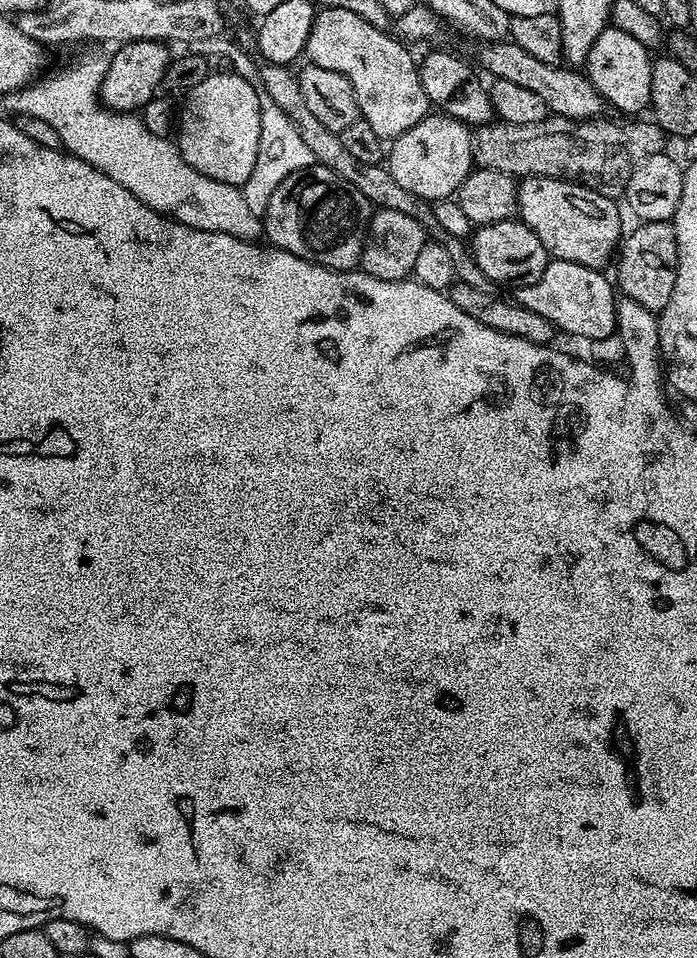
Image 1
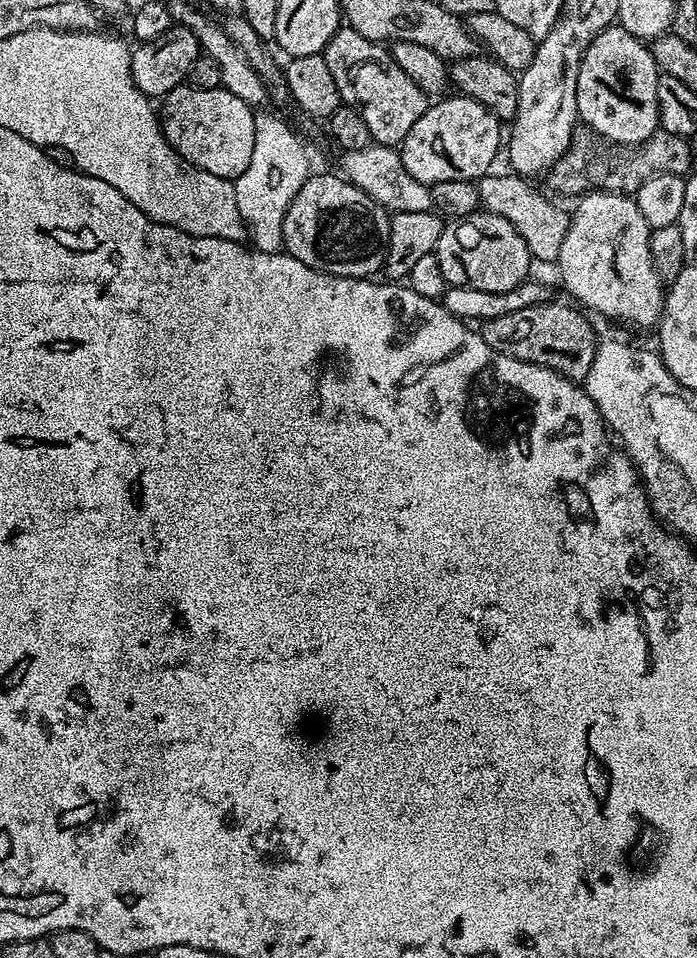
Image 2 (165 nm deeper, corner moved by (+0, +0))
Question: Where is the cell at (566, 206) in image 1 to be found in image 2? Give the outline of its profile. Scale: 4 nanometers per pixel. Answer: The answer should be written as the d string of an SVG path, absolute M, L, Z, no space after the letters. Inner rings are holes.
M507 174L481 176L476 189L480 195L480 208L485 212L500 215L514 226L514 230L525 239L526 246L533 261L544 264L559 261L562 250L562 238L566 238L566 230L570 219L569 213L563 212L552 200L547 200L536 188L531 188L529 181L523 176Z

